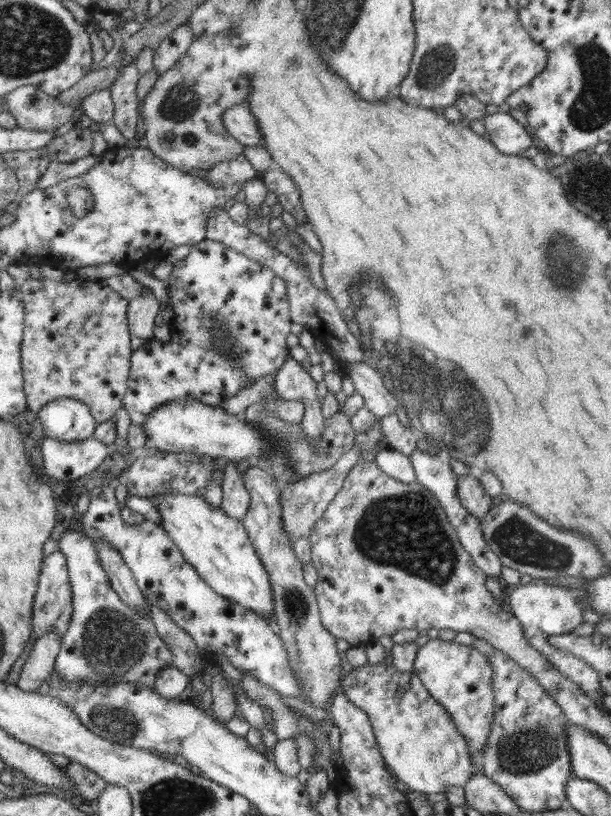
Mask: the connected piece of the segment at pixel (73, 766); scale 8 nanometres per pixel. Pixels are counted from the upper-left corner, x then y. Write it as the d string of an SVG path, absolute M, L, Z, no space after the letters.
M73 761L63 768L63 772L73 782L74 794L80 795L84 800L96 800L107 785L101 776Z

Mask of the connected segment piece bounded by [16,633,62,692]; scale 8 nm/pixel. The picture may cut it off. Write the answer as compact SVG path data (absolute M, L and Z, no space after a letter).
M46 633L34 640L34 647L28 658L23 665L20 676L18 676L18 681L16 685L24 689L26 692L36 691L44 682L49 679L51 670L55 668L55 660L58 656L61 647L61 634L57 633Z

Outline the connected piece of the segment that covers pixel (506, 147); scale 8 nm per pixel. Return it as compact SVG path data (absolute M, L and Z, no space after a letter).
M496 112L482 118L486 126L486 138L504 154L525 155L533 141L524 126L509 113Z

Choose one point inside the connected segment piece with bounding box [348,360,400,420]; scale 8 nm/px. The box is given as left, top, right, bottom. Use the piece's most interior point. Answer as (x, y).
(367, 382)

